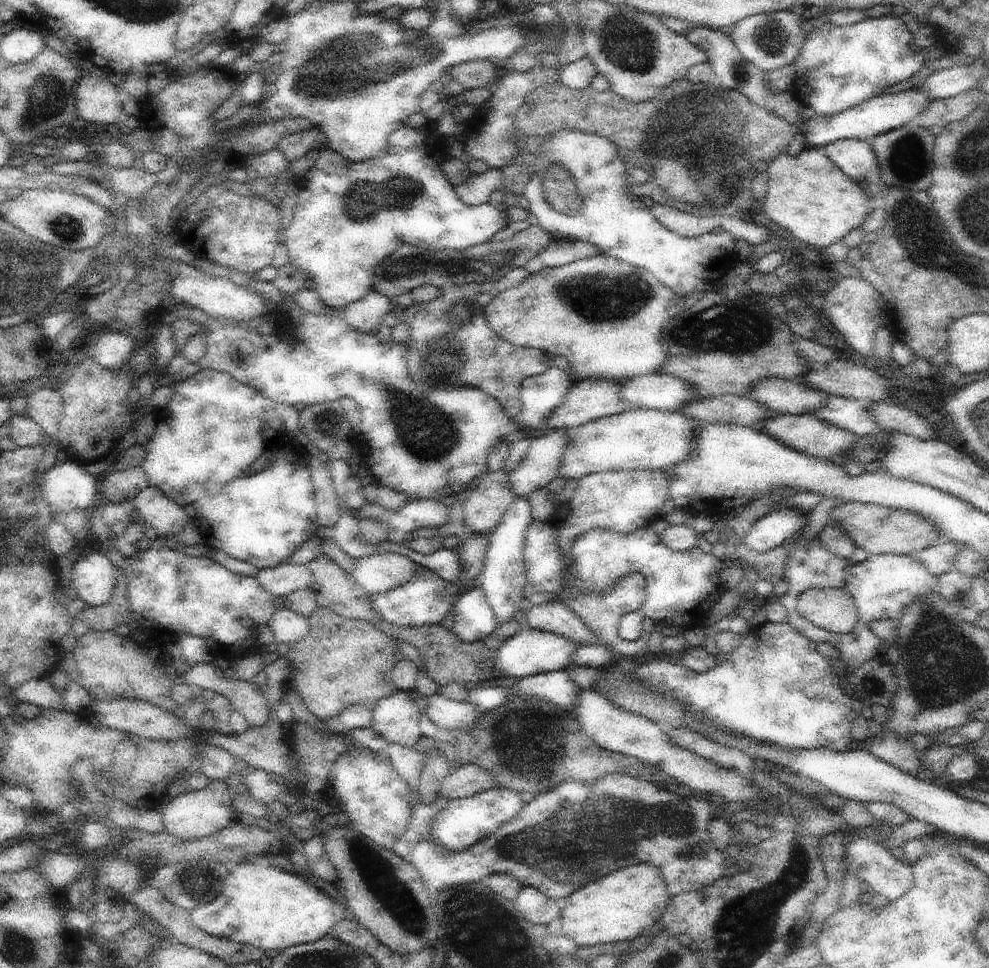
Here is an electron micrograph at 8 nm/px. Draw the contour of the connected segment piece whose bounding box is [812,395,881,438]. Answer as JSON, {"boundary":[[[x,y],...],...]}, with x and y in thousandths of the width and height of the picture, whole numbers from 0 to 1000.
{"boundary":[[[838,408],[821,429],[851,444],[861,445],[868,452],[891,445],[878,421],[866,412]]]}

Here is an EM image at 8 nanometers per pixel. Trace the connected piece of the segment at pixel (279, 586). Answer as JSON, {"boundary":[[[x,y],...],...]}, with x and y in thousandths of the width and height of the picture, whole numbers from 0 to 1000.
{"boundary":[[[287,581],[275,587],[258,590],[256,595],[278,617],[289,616],[301,608],[313,607],[319,600],[317,594],[311,583]]]}

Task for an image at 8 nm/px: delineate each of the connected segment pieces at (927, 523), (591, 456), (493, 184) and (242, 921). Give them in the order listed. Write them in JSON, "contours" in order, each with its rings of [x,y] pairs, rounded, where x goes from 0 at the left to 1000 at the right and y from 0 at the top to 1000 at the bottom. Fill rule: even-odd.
{"contours":[[[[857,518],[845,524],[840,531],[842,538],[849,540],[860,554],[867,565],[871,565],[879,573],[905,572],[925,573],[932,567],[944,564],[946,560],[957,559],[959,554],[950,552],[948,544],[933,531],[916,526],[902,525],[884,520]]],[[[644,421],[573,443],[575,458],[568,470],[565,492],[586,496],[599,489],[629,485],[674,487],[701,467],[703,438],[688,425]]],[[[495,173],[491,178],[479,179],[471,188],[460,193],[462,201],[475,214],[493,210],[497,198],[509,196],[509,178]]],[[[256,889],[243,892],[242,894],[236,894],[233,895],[233,901],[234,902],[231,904],[231,907],[228,909],[228,914],[224,918],[224,921],[216,930],[209,932],[208,934],[200,935],[198,939],[191,942],[194,952],[200,959],[203,959],[206,963],[212,965],[212,967],[231,970],[248,976],[255,976],[256,978],[265,980],[266,982],[269,982],[273,979],[275,979],[275,981],[287,981],[288,979],[297,976],[302,976],[305,974],[311,975],[324,971],[327,967],[332,966],[336,959],[338,959],[338,956],[342,955],[349,947],[350,936],[344,931],[334,927],[334,925],[332,925],[332,923],[326,918],[321,917],[316,912],[313,912],[308,905],[304,905],[293,900],[288,900],[287,898],[282,898],[281,896],[272,895],[267,889]]]]}

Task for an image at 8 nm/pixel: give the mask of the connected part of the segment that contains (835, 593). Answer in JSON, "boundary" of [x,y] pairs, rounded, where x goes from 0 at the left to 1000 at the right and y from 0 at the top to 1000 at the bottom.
{"boundary":[[[815,608],[809,614],[806,629],[821,645],[836,651],[857,651],[869,642],[865,620],[854,608]]]}

